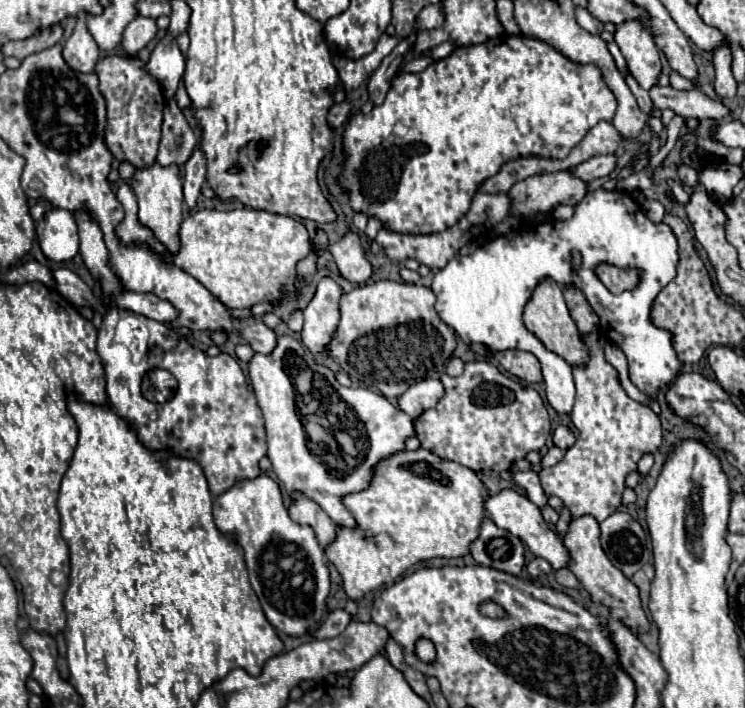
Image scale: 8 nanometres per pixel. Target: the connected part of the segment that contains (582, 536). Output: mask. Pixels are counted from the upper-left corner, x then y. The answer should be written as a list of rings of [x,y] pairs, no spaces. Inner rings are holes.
[[[584,515],[584,517],[576,517],[570,521],[568,525],[568,531],[564,535],[564,545],[568,547],[570,555],[572,555],[572,561],[570,561],[570,571],[582,581],[584,589],[592,595],[594,601],[610,607],[612,611],[618,611],[618,613],[626,613],[624,617],[624,623],[632,629],[638,631],[638,635],[646,633],[648,631],[648,621],[646,621],[646,615],[642,611],[642,605],[640,605],[640,597],[638,597],[638,589],[636,585],[624,577],[624,573],[620,569],[616,569],[610,559],[606,557],[606,553],[602,551],[602,545],[600,545],[600,527],[598,527],[598,521],[592,517],[592,515]]]

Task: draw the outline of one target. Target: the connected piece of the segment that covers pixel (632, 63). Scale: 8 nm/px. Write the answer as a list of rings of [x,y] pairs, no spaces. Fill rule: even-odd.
[[[626,21],[618,25],[614,41],[620,47],[628,69],[638,85],[646,91],[650,91],[652,85],[658,85],[662,63],[652,33],[638,21]]]

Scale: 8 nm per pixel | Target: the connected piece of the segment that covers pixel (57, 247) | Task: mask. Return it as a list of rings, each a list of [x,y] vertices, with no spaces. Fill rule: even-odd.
[[[48,211],[36,227],[40,247],[50,261],[70,261],[78,253],[78,225],[70,211]]]

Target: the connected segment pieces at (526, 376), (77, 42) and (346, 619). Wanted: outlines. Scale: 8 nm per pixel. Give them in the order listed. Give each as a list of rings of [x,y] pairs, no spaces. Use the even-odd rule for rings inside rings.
[[[502,351],[496,355],[500,365],[509,374],[518,377],[526,384],[540,383],[542,373],[540,373],[540,363],[532,353],[526,351]]]
[[[78,17],[76,29],[74,29],[72,37],[64,43],[62,55],[72,71],[78,71],[78,73],[92,73],[94,71],[94,65],[100,57],[100,49],[96,45],[94,37],[88,33],[84,17]]]
[[[344,609],[330,611],[330,613],[326,615],[326,619],[322,621],[322,625],[316,629],[314,637],[316,637],[316,639],[336,637],[336,635],[340,635],[340,633],[348,627],[350,621],[352,621],[352,615],[350,615],[348,611],[344,611]]]

